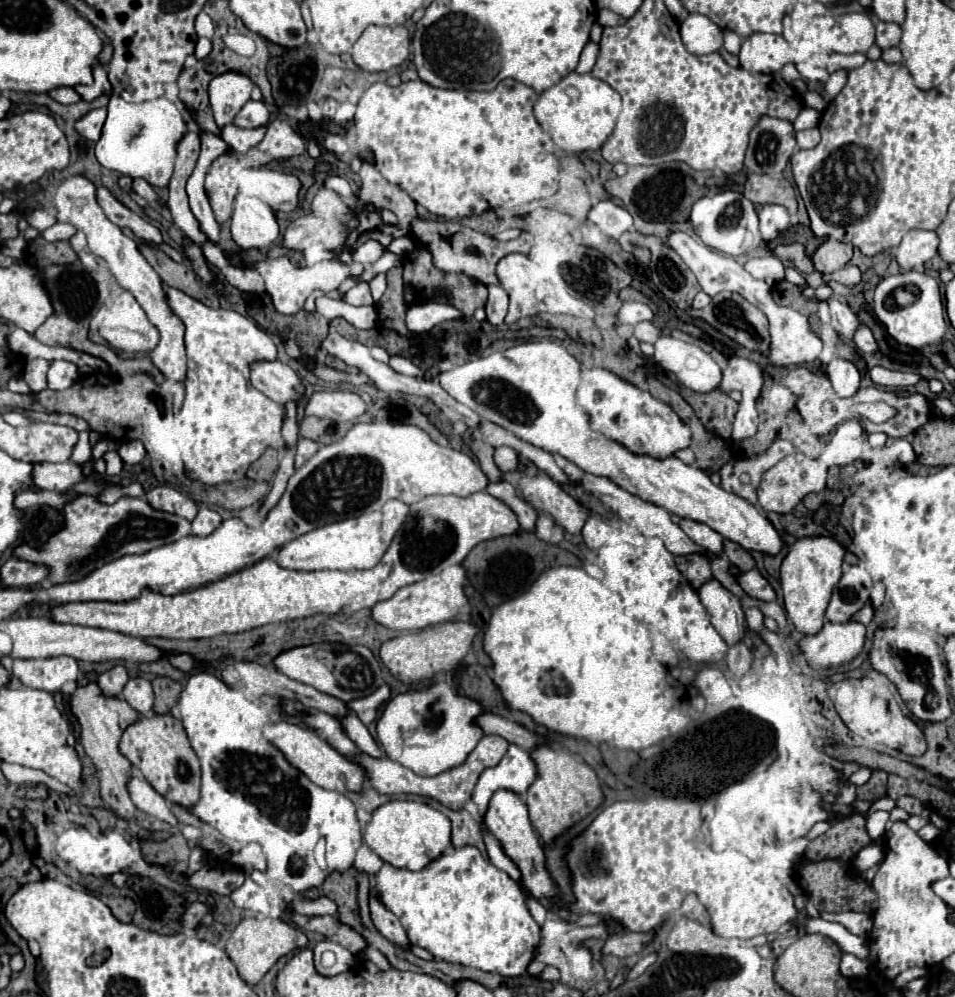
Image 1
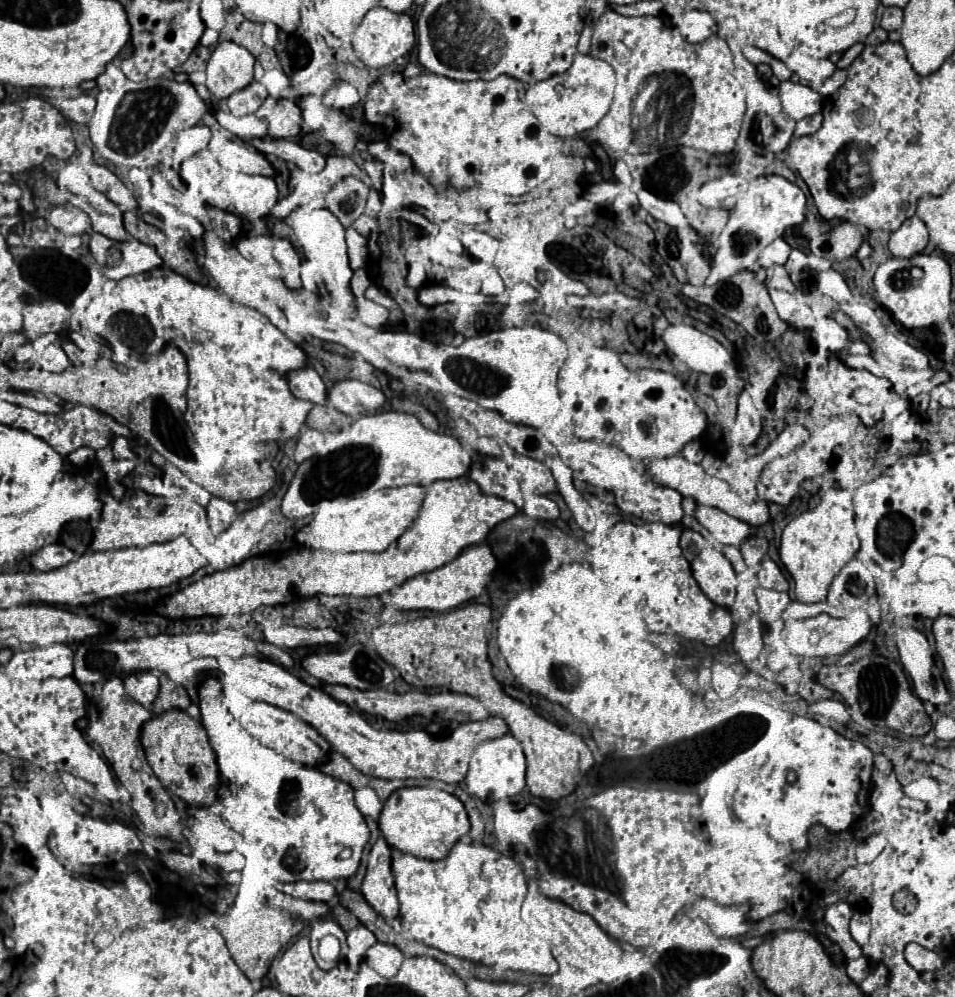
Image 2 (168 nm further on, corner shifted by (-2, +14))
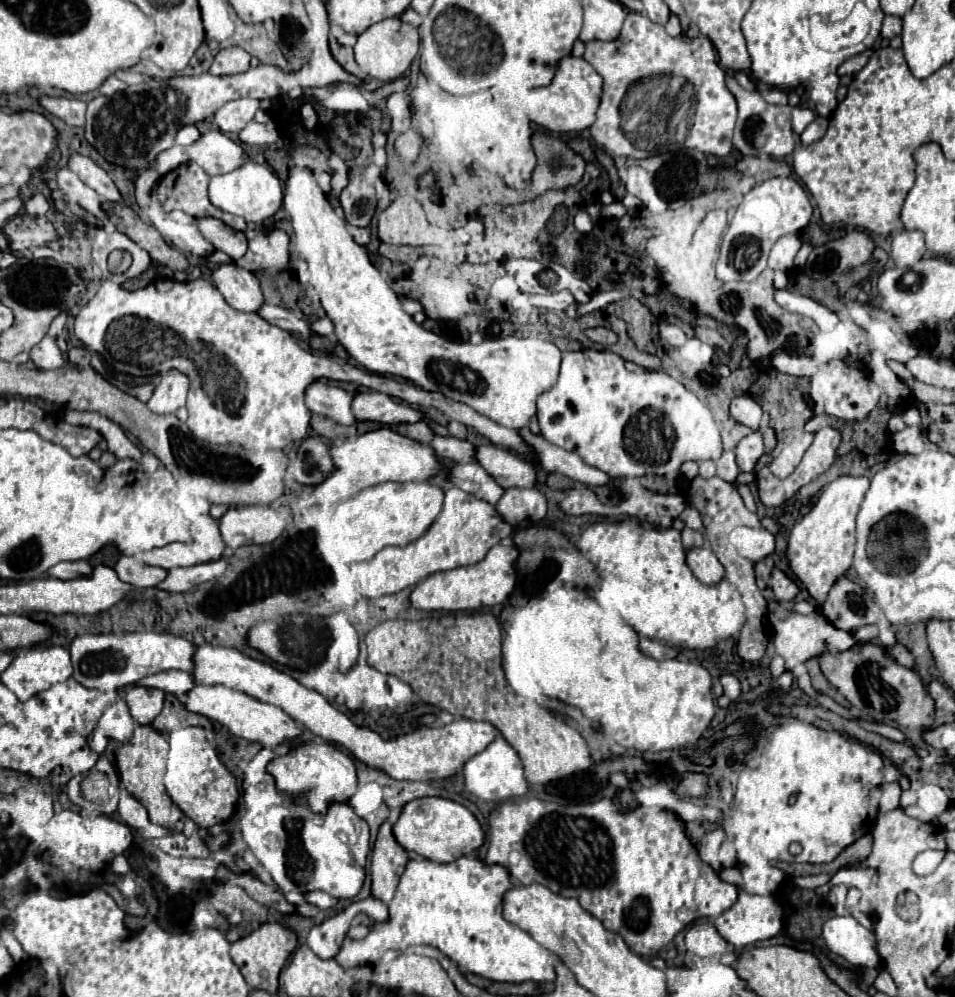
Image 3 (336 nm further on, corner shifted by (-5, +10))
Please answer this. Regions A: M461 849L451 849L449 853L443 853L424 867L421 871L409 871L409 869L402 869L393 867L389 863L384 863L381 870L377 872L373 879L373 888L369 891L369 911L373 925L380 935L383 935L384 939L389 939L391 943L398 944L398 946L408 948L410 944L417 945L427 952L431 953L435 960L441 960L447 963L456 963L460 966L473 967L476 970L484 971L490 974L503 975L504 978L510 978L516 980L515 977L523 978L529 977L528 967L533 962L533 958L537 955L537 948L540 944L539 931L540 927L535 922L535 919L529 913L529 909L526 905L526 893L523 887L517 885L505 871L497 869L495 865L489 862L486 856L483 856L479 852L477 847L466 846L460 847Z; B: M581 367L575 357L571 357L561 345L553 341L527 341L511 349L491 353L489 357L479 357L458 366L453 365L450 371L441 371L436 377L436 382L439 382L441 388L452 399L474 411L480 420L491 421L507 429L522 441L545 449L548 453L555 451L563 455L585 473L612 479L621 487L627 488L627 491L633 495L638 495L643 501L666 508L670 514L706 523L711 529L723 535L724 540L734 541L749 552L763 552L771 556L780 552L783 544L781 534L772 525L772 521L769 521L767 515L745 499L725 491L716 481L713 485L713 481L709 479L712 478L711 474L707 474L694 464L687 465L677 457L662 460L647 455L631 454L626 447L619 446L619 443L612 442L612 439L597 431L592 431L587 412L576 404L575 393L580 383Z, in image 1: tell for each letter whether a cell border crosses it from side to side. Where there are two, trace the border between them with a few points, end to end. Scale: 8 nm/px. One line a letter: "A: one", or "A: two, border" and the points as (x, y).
A: two, border (373, 887), (378, 898), (398, 918), (410, 943)
B: one

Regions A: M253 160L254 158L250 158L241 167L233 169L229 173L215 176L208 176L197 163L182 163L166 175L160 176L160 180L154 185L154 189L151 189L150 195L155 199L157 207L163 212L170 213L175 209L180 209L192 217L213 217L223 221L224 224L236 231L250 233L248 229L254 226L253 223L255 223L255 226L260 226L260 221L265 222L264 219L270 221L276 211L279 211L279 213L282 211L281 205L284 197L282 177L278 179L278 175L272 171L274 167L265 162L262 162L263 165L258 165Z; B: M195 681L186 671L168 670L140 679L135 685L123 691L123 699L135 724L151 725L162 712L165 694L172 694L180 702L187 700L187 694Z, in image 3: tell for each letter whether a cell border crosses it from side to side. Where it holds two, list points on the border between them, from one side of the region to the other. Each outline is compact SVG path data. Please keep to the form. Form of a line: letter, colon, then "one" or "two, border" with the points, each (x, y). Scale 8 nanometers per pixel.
A: two, border (211, 176), (207, 185), (208, 199), (225, 212), (240, 216), (250, 226)
B: two, border (134, 685), (158, 688), (164, 694)

